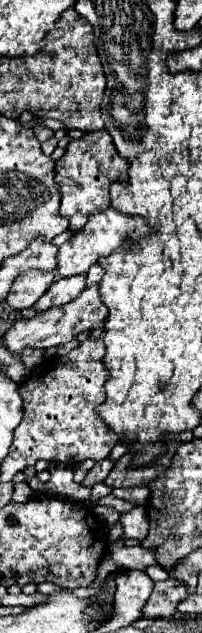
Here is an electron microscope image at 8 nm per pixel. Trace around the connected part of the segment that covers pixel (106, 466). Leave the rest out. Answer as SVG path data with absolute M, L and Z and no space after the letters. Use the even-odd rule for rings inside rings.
M98 460L98 462L94 464L94 468L88 470L82 486L92 488L96 482L102 482L102 480L108 476L108 472L112 470L112 466L114 466L114 462L110 462L110 460Z

